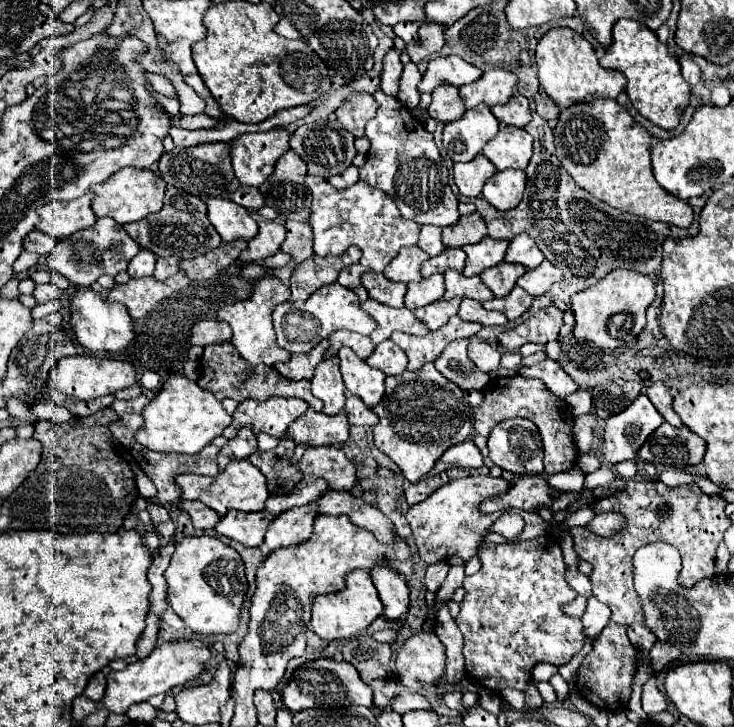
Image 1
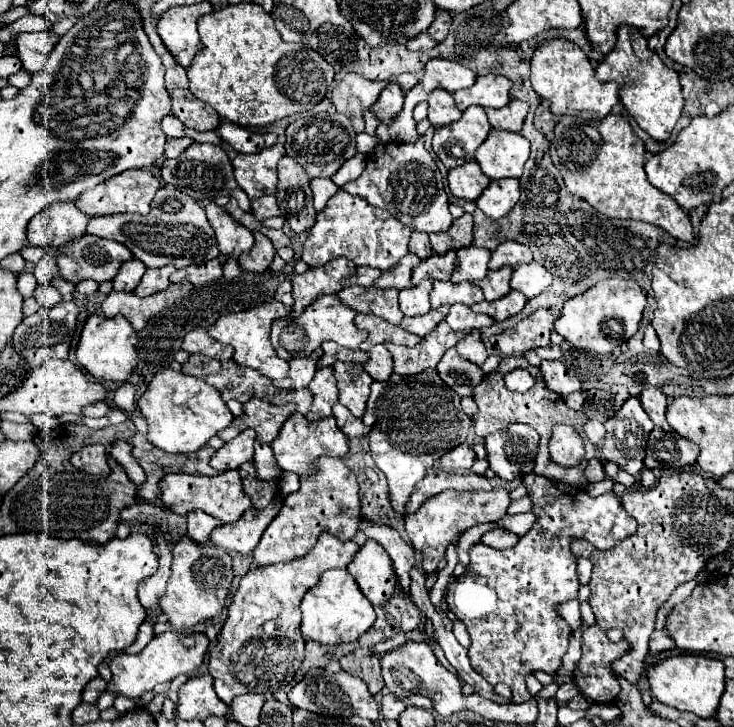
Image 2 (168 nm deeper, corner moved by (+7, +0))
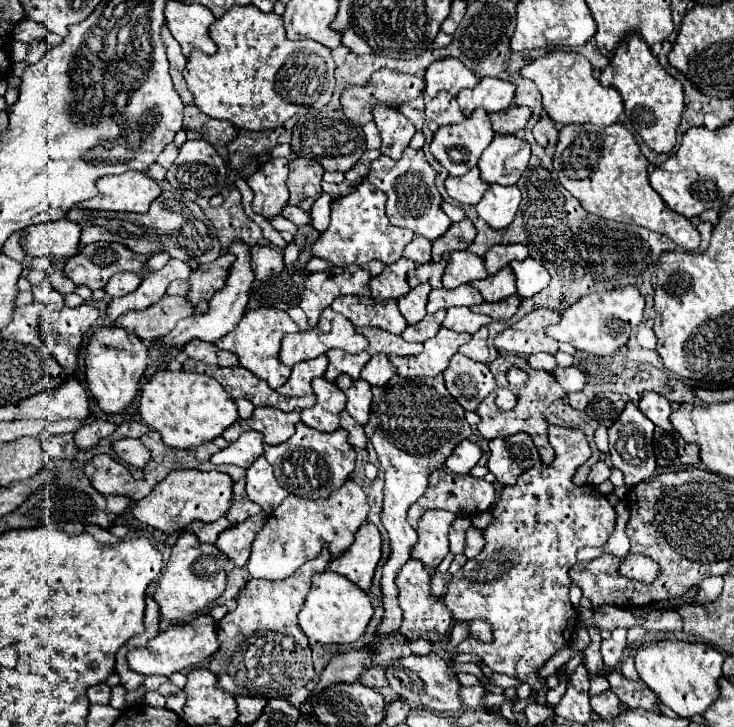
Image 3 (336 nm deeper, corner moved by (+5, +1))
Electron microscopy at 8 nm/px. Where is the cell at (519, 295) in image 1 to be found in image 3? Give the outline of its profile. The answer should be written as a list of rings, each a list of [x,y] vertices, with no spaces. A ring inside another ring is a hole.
[[[511,295],[511,297],[503,299],[503,301],[473,305],[471,311],[475,311],[475,313],[483,313],[483,315],[489,315],[489,317],[493,317],[493,319],[497,319],[497,321],[509,321],[509,319],[517,313],[519,303],[521,303],[519,297],[517,297],[517,295]]]

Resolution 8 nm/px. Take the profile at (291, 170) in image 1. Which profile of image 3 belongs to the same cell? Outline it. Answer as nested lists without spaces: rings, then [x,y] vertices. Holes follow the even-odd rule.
[[[293,159],[289,163],[289,205],[301,207],[303,211],[311,211],[313,201],[323,193],[321,191],[321,177],[323,177],[323,167],[319,163],[311,163],[309,159]]]

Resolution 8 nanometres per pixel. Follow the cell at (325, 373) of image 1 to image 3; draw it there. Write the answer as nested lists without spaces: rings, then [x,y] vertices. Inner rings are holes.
[[[315,377],[311,385],[317,403],[311,409],[301,411],[301,421],[317,431],[335,431],[339,427],[339,413],[345,409],[343,391],[325,377]]]

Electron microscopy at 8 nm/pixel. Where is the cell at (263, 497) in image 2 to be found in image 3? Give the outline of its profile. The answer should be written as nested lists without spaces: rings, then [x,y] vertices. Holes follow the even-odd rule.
[[[239,479],[235,485],[233,485],[233,505],[231,505],[231,511],[227,513],[227,519],[235,525],[235,523],[241,523],[245,521],[247,517],[253,517],[257,513],[261,513],[261,507],[255,505],[247,493],[245,493],[245,479]]]

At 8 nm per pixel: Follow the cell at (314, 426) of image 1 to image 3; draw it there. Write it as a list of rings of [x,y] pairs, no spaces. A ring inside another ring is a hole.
[[[305,423],[295,425],[295,433],[281,445],[265,445],[265,457],[275,469],[279,483],[293,495],[305,499],[323,499],[331,491],[339,489],[355,467],[355,449],[347,443],[347,431],[341,427],[331,433],[319,433]]]

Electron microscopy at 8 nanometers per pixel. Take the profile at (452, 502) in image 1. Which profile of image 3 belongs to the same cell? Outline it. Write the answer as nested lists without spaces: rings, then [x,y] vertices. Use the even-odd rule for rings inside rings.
[[[429,509],[419,519],[417,543],[411,551],[413,559],[419,559],[425,567],[435,569],[447,555],[447,531],[455,521],[455,513],[445,509]]]

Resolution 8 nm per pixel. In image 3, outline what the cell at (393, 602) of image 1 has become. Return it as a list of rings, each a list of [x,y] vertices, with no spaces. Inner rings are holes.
[[[363,523],[355,533],[353,545],[337,559],[331,561],[329,569],[345,575],[365,593],[371,589],[375,569],[381,561],[381,533],[373,523]]]

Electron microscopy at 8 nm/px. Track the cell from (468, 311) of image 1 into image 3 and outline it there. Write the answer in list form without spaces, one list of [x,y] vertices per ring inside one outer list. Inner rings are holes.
[[[451,307],[451,309],[447,309],[447,317],[443,321],[443,327],[453,329],[453,331],[459,331],[459,333],[461,331],[475,333],[475,331],[479,331],[487,323],[491,323],[491,317],[489,315],[473,313],[467,307]]]

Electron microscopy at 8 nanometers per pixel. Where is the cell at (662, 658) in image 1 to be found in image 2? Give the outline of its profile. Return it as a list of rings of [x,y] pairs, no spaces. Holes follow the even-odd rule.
[[[655,630],[651,640],[649,640],[649,654],[657,654],[657,652],[663,652],[663,650],[671,650],[675,648],[673,644],[673,638],[669,636],[667,630]]]

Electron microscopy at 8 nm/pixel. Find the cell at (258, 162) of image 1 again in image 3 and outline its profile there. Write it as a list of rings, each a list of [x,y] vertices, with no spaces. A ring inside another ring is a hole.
[[[277,157],[263,163],[253,175],[247,177],[249,187],[253,189],[253,211],[263,217],[273,217],[281,213],[281,207],[287,205],[287,159]]]

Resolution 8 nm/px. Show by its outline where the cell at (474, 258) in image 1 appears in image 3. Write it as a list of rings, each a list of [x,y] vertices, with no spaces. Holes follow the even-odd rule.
[[[453,251],[449,265],[443,275],[443,287],[455,289],[463,283],[471,283],[477,279],[487,279],[489,273],[485,269],[485,259],[471,251]]]

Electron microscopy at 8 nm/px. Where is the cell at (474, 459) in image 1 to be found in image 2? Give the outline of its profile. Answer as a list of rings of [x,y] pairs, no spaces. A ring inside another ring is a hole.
[[[461,444],[453,450],[449,450],[445,456],[441,456],[441,466],[447,470],[447,472],[463,472],[463,470],[469,470],[475,462],[475,452],[471,446],[467,444]]]

